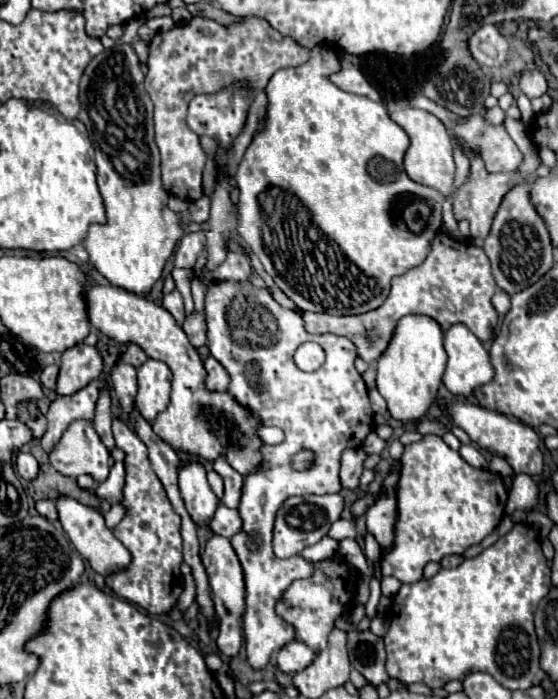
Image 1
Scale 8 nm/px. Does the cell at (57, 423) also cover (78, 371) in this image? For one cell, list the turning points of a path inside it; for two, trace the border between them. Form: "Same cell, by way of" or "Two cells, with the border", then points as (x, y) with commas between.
Two cells, with the border (58, 395), (71, 396), (72, 394), (76, 394), (78, 390), (81, 390), (82, 388), (88, 386), (90, 382), (102, 379)

